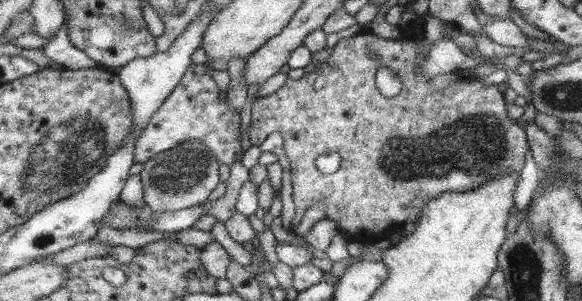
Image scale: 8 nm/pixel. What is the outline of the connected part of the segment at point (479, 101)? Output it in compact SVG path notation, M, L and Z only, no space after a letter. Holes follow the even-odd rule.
M416 19L408 29L403 29L401 36L395 40L382 38L374 33L372 34L356 34L349 35L347 38L342 38L334 47L332 54L326 62L321 62L315 65L314 71L305 74L299 79L288 78L285 84L276 92L258 98L252 105L251 122L247 129L248 137L252 146L260 146L260 144L274 131L278 131L282 135L284 143L284 155L291 165L291 181L293 187L293 201L295 203L296 213L292 218L291 224L296 227L300 220L304 217L304 212L317 201L324 201L327 205L326 215L329 220L335 221L340 234L347 236L349 241L359 241L364 245L370 245L386 239L389 236L398 232L403 223L415 223L421 217L421 211L434 198L440 198L442 194L450 192L469 192L470 190L485 185L491 179L501 177L502 174L512 172L518 177L525 165L525 159L530 149L528 142L528 133L522 125L518 124L517 120L508 117L506 111L506 101L497 85L485 85L482 79L470 75L467 80L460 80L450 88L436 91L431 88L431 80L425 76L425 73L417 66L418 57L424 52L424 35L421 27L420 19ZM378 66L386 66L402 80L403 88L401 93L390 99L384 97L378 91L375 82L375 73ZM336 151L342 155L342 163L340 169L336 173L326 174L320 173L316 169L316 157L322 153L330 153Z

